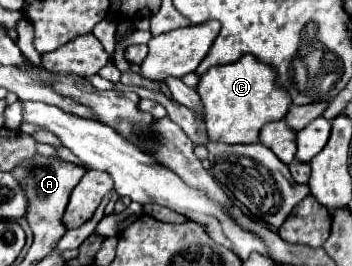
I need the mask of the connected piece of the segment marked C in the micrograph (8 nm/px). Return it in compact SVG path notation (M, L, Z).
M243 55L229 65L211 67L199 79L199 97L205 107L205 129L211 141L255 143L259 131L269 121L281 121L291 105L291 97L277 85L277 71L253 55Z

